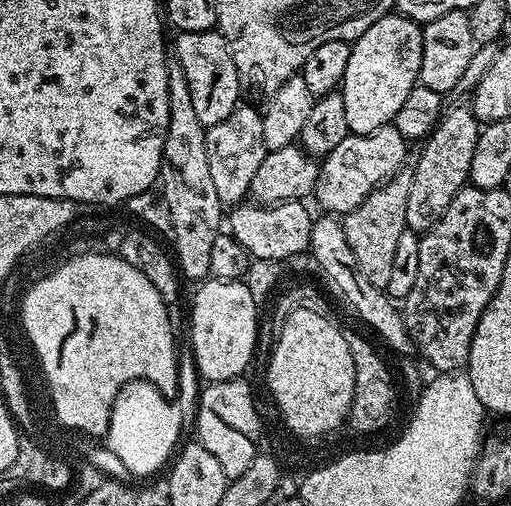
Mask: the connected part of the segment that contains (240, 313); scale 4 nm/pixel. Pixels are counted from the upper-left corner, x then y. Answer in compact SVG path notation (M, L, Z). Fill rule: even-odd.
M210 277L198 287L193 295L193 359L198 373L209 383L244 376L257 347L259 304L241 279Z

